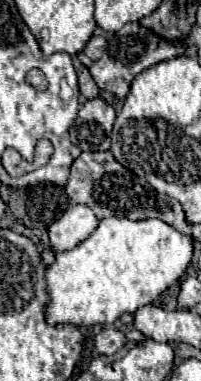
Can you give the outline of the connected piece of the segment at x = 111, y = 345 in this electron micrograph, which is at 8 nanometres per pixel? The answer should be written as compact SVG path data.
M108 327L108 331L102 329L100 333L94 335L94 347L96 347L96 351L102 353L102 355L112 355L112 353L116 353L124 343L126 343L124 333L120 333L120 331L114 329L114 327Z

